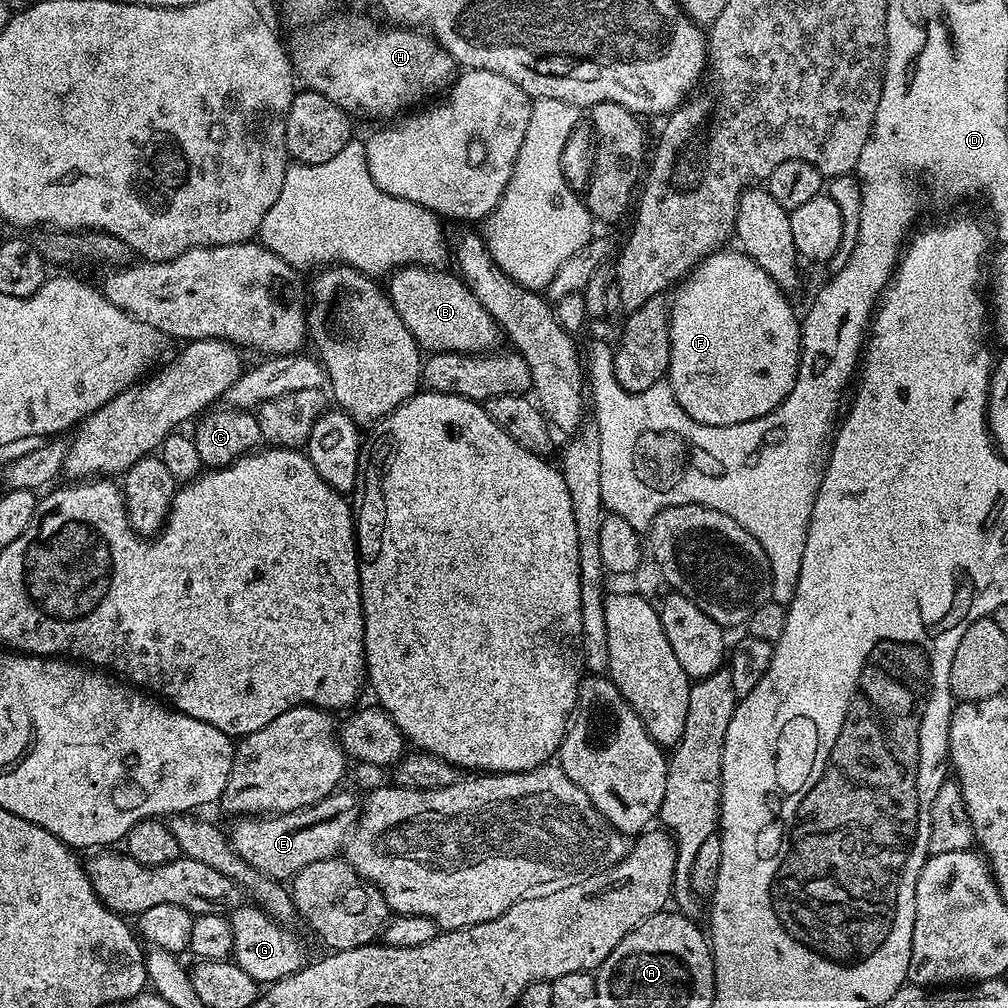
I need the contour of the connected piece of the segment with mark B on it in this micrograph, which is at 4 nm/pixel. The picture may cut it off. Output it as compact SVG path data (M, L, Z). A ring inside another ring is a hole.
M410 264L407 268L395 269L387 277L386 291L394 310L398 310L398 318L402 318L406 330L410 330L410 334L425 353L471 352L479 354L493 351L497 347L496 339L501 339L502 336L495 318L486 311L482 302L478 302L478 298L474 298L474 294L455 271L444 271L443 267L422 268L419 264Z

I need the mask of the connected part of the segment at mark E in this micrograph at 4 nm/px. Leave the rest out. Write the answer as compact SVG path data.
M337 790L326 799L310 805L308 808L299 808L293 812L282 812L279 814L248 814L238 821L232 832L230 839L232 848L245 860L254 870L258 870L262 875L270 877L272 880L281 882L291 881L293 876L302 870L302 866L310 866L310 862L322 862L331 860L343 849L350 833L355 829L359 818L361 805L358 803L358 796L355 791L344 792Z

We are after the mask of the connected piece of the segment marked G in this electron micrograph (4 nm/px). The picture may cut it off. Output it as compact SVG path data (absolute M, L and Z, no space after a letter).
M248 902L243 903L239 908L231 909L228 925L232 931L231 959L238 966L242 966L242 970L246 970L246 974L250 974L250 978L254 978L257 985L267 986L304 967L306 957L299 938L288 932L292 930L285 930L271 920L262 909Z

